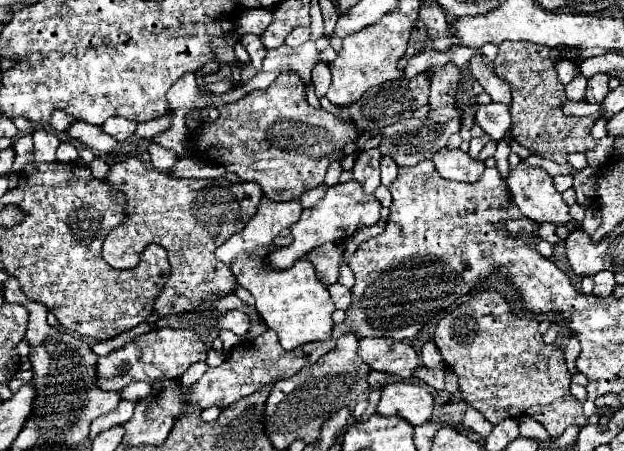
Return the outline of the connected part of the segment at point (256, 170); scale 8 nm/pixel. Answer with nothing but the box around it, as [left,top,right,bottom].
[193,71,357,201]

